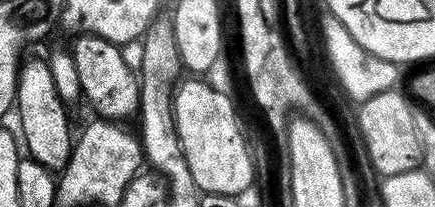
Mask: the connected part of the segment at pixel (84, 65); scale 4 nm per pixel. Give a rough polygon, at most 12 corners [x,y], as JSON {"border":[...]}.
{"border":[[81,34],[71,47],[84,99],[118,122],[141,85],[114,41]]}

